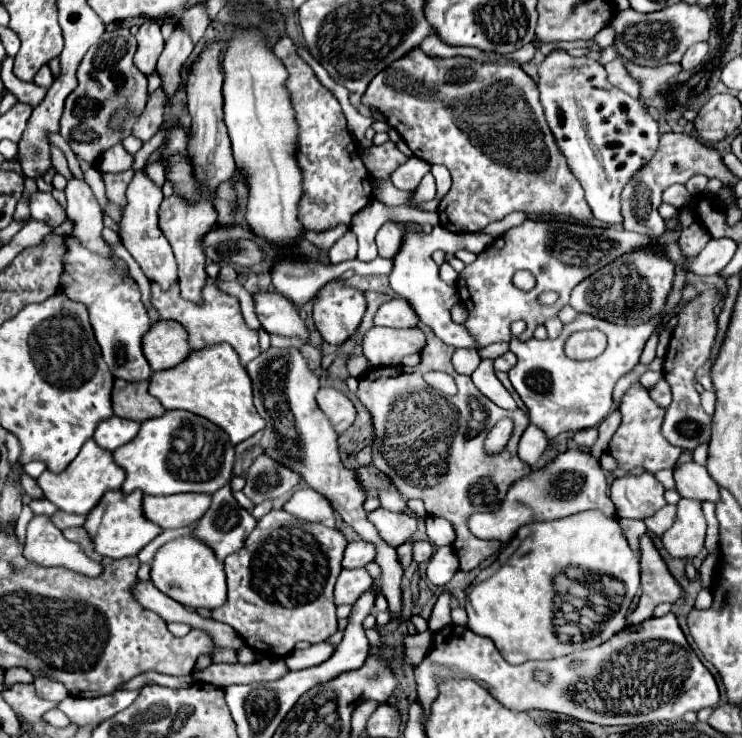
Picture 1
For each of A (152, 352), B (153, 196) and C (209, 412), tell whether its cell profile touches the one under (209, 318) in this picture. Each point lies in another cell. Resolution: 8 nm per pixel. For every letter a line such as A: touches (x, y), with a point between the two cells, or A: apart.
A: touches (182, 327)
B: touches (160, 284)
C: touches (229, 346)

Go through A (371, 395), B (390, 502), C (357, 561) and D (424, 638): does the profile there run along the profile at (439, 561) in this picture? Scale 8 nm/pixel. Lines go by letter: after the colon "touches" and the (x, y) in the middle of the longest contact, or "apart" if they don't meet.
A: touches (456, 556)
B: apart
C: apart
D: apart

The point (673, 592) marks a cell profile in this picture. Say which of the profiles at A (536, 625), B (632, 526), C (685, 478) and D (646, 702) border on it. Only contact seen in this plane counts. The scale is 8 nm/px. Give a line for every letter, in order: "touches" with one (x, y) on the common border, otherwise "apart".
A: touches (639, 568)
B: touches (639, 544)
C: apart
D: touches (639, 622)

